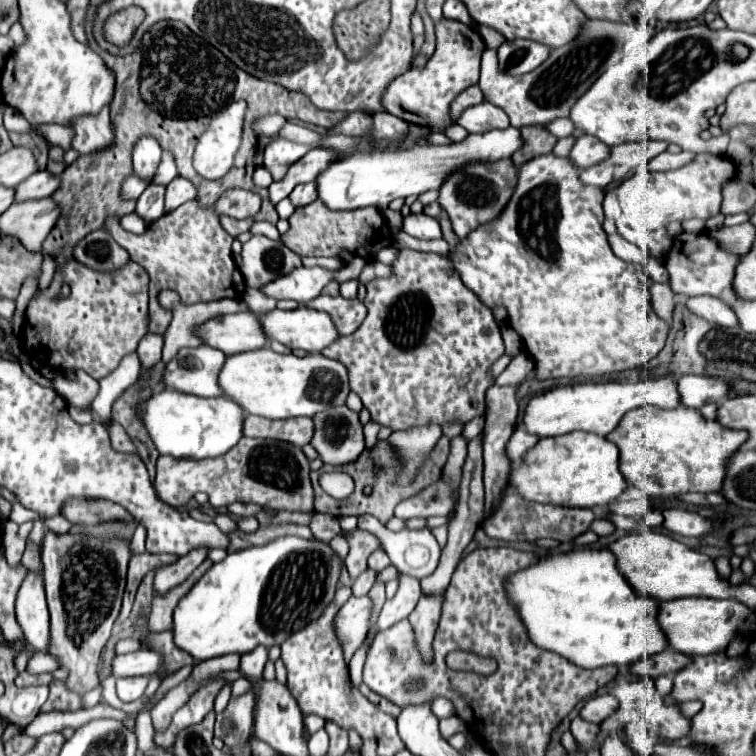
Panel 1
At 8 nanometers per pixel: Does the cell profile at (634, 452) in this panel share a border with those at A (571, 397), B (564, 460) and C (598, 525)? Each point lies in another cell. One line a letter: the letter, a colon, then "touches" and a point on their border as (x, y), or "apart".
A: touches (641, 406)
B: touches (618, 460)
C: apart

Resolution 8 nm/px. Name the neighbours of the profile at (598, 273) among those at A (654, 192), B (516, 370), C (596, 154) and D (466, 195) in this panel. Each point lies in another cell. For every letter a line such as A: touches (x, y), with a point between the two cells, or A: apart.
A: touches (607, 239)
B: touches (532, 359)
C: touches (571, 163)
D: touches (500, 208)

